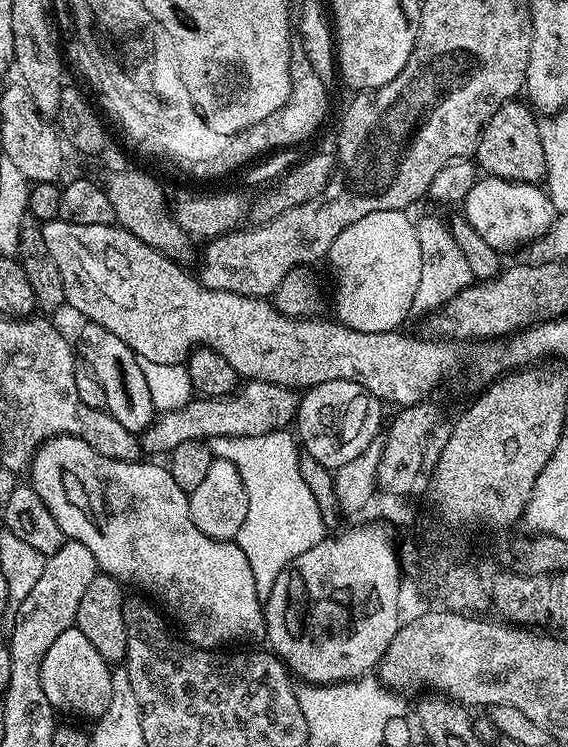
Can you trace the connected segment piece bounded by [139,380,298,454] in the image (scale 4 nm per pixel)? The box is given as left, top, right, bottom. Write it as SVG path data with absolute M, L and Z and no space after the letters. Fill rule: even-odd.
M249 380L241 383L231 396L193 398L186 406L173 412L157 415L151 426L139 437L145 453L173 452L182 442L204 440L214 436L257 436L271 432L283 432L295 421L298 396L286 386L274 382Z

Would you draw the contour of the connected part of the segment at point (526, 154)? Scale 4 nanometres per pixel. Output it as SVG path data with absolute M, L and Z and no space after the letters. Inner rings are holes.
M527 103L503 104L480 131L474 153L479 171L503 180L513 180L523 184L540 184L548 175L546 154L540 141L540 125L541 121L537 113Z

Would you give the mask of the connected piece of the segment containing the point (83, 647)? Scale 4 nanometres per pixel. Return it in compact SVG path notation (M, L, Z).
M67 628L50 646L42 660L42 690L52 708L59 713L70 712L90 720L97 720L106 712L112 698L111 667L98 650L86 639L86 634L75 628Z

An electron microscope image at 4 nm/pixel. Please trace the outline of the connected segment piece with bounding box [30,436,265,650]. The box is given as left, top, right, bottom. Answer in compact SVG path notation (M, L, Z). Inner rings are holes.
M52 436L48 441L36 450L35 456L32 458L30 465L30 486L38 494L38 498L42 498L42 502L46 502L46 510L50 510L50 514L54 514L54 522L58 522L58 526L62 526L65 537L69 540L77 540L82 542L82 546L86 546L86 550L90 550L90 554L94 554L94 562L97 569L103 575L113 576L115 580L137 584L140 588L145 588L149 592L149 597L157 596L166 607L172 611L171 619L184 627L182 631L183 639L193 644L195 648L211 648L213 650L223 649L225 646L232 646L237 640L237 645L244 646L247 640L265 639L264 634L264 609L262 607L262 590L254 582L254 570L250 570L250 562L246 558L246 554L242 554L242 550L233 541L215 540L209 536L203 536L198 530L198 526L194 526L194 518L190 518L190 506L188 505L189 493L182 490L182 486L178 486L178 482L174 482L174 478L168 472L167 467L163 463L160 464L144 464L145 462L137 462L134 460L115 460L114 458L106 458L102 454L98 454L98 450L94 450L94 446L90 446L82 438L77 436Z

